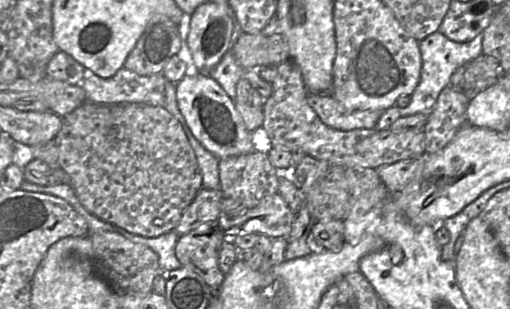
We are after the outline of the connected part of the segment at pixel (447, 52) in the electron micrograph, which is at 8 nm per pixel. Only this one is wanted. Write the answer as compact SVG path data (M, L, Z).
M436 31L419 42L419 49L422 58L422 69L420 81L411 94L411 102L405 108L392 106L383 111L379 117L375 129L389 129L393 123L402 117L411 116L418 113L428 115L435 106L441 91L448 86L451 86L451 76L461 66L465 66L468 62L483 54L483 33L478 34L470 42L455 42L448 39L442 33Z

